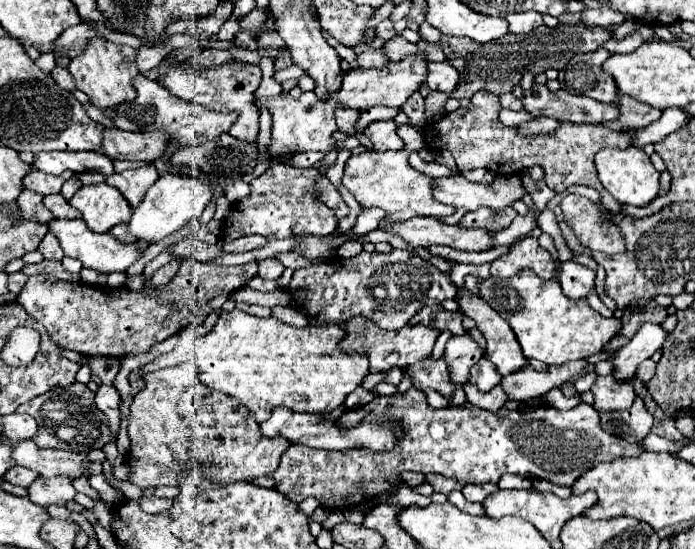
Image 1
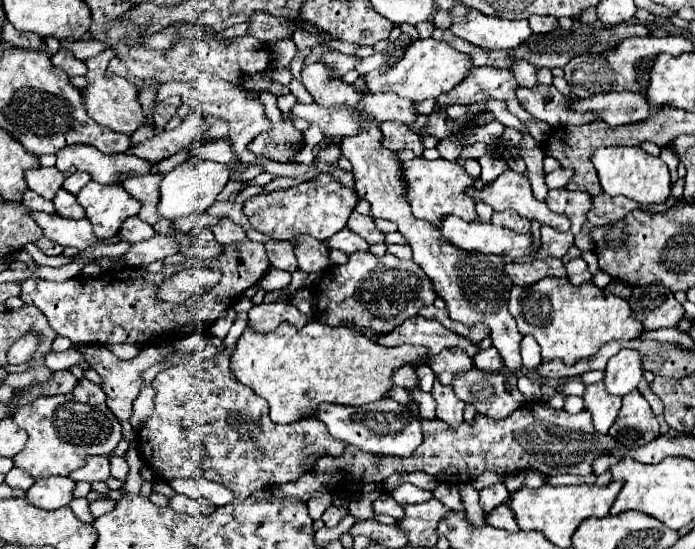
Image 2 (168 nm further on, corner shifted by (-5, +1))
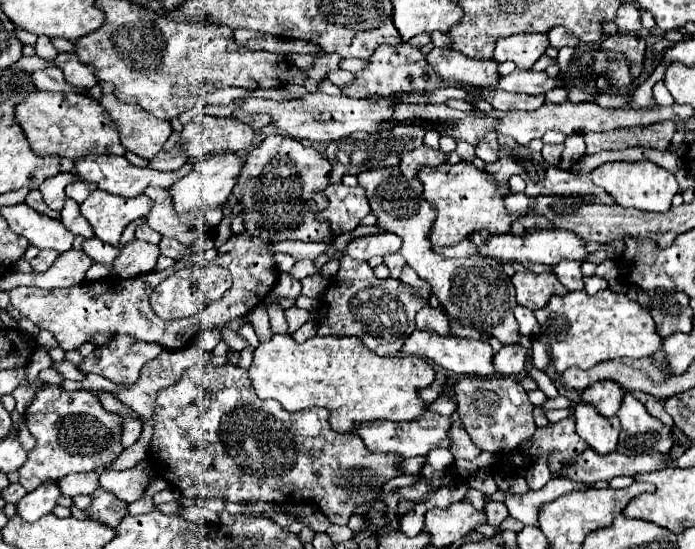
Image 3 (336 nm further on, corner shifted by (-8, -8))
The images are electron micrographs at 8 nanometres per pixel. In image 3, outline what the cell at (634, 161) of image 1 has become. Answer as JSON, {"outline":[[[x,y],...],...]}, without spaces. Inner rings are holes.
{"outline":[[[605,162],[591,172],[595,186],[601,186],[623,208],[639,208],[645,212],[667,212],[671,198],[679,190],[675,176],[653,162]]]}

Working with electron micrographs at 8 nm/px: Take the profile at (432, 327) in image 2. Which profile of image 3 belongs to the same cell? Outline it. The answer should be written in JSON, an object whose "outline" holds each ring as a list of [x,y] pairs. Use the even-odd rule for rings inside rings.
{"outline":[[[415,330],[403,344],[401,352],[405,352],[407,356],[421,356],[421,358],[427,358],[431,362],[435,362],[437,366],[445,368],[445,370],[451,370],[455,374],[469,374],[469,376],[481,376],[481,378],[487,378],[487,376],[493,376],[495,374],[495,368],[491,364],[491,358],[493,358],[493,350],[491,350],[491,344],[489,342],[483,342],[483,340],[471,340],[471,338],[447,338],[447,336],[439,336],[431,330]]]}

